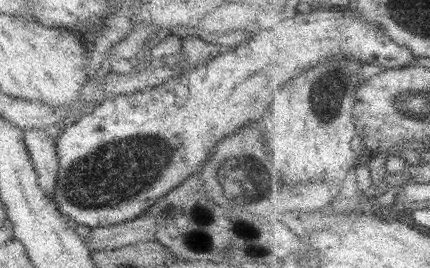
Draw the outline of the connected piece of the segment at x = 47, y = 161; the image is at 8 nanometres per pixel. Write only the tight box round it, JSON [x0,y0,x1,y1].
[23,128,58,204]

